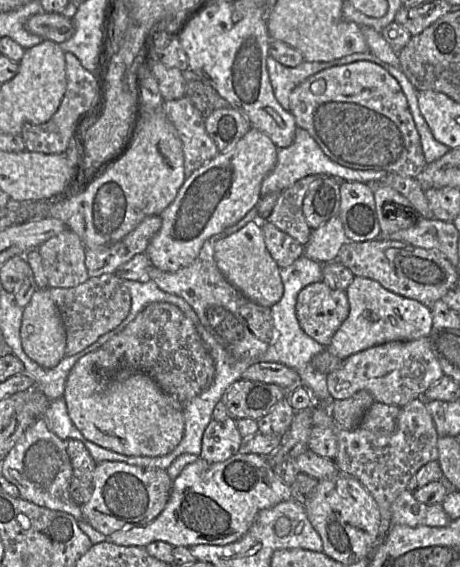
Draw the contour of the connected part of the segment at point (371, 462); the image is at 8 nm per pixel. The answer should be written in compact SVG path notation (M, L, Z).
M416 398L400 407L397 430L391 435L378 435L361 427L351 430L339 429L324 404L316 404L312 411L313 426L322 426L335 432L337 454L334 462L339 472L358 479L377 503L380 512L380 540L392 526L391 506L399 494L408 489L410 479L426 463L438 461L437 440L434 421L426 407L426 401Z

